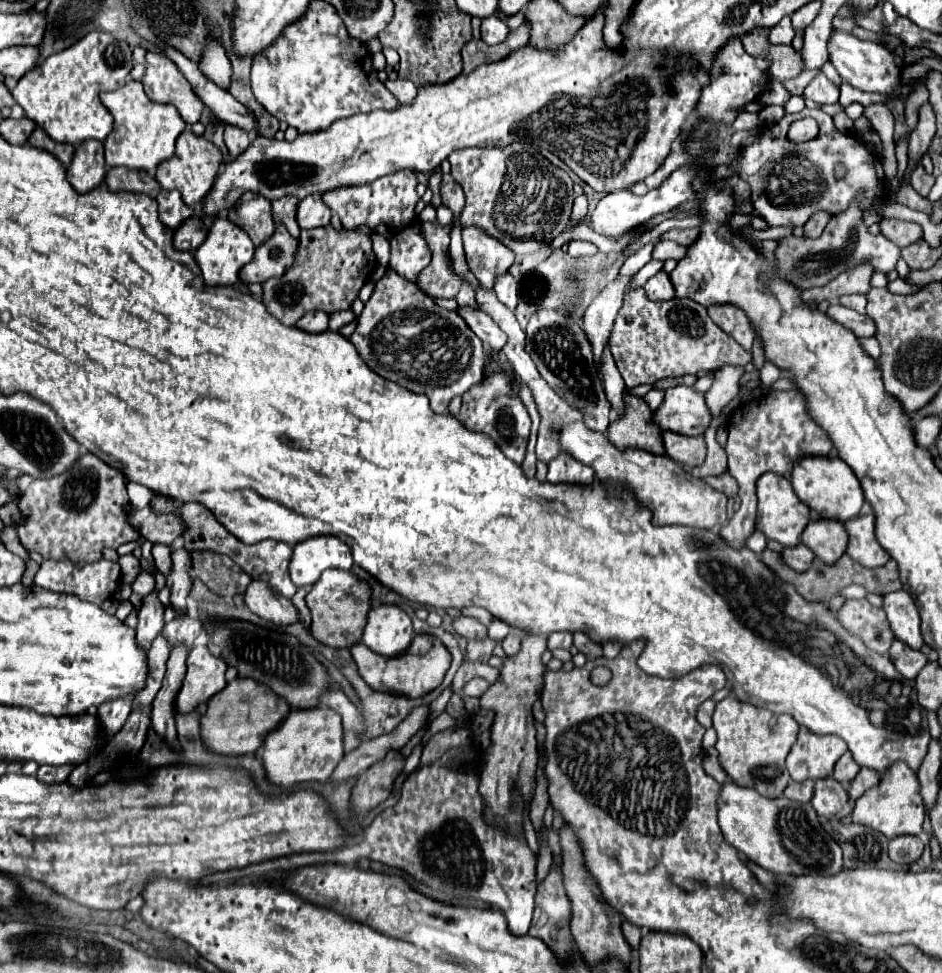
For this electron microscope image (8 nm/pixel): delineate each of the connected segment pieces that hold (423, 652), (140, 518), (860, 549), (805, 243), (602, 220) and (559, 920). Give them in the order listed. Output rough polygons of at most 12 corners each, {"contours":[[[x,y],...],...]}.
{"contours":[[[418,634],[402,656],[350,652],[370,688],[420,698],[440,686],[450,652]],[[136,508],[130,516],[150,542],[172,546],[184,536],[178,514]],[[874,514],[844,524],[850,534],[846,554],[866,568],[890,560],[874,536]],[[862,212],[830,218],[820,238],[784,238],[782,276],[802,290],[824,286],[870,258],[896,270],[900,248],[870,236]],[[692,166],[674,170],[658,190],[606,194],[592,230],[618,238],[690,198]],[[560,868],[538,884],[528,934],[558,954],[574,946]]]}

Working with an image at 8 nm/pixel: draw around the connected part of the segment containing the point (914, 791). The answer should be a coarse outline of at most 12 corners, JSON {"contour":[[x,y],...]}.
{"contour":[[906,762],[858,798],[852,820],[888,840],[918,836],[924,806]]}

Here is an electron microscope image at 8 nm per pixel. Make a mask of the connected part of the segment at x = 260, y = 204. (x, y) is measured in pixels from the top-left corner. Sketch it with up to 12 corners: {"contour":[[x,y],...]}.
{"contour":[[242,194],[228,210],[254,246],[274,232],[270,200]]}

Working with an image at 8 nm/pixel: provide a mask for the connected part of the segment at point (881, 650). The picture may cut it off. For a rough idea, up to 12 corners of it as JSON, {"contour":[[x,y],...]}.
{"contour":[[846,600],[838,620],[878,654],[888,654],[894,634],[882,608]]}

